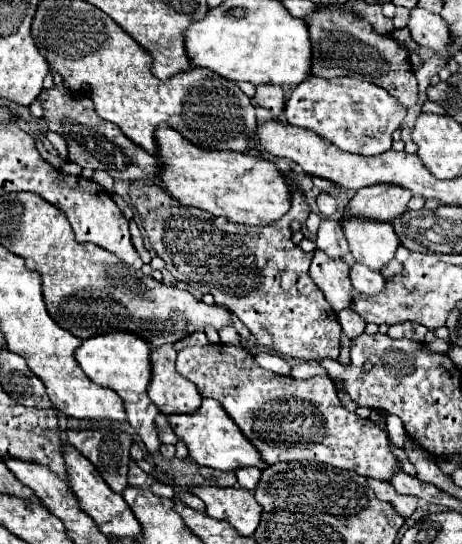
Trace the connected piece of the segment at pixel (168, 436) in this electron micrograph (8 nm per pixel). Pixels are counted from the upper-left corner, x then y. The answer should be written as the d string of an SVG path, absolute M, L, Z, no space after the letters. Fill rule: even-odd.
M159 413L157 419L155 419L155 425L157 425L157 431L159 431L161 443L177 443L179 441L179 437L175 435L175 429L169 425L169 421L167 421L165 415Z

